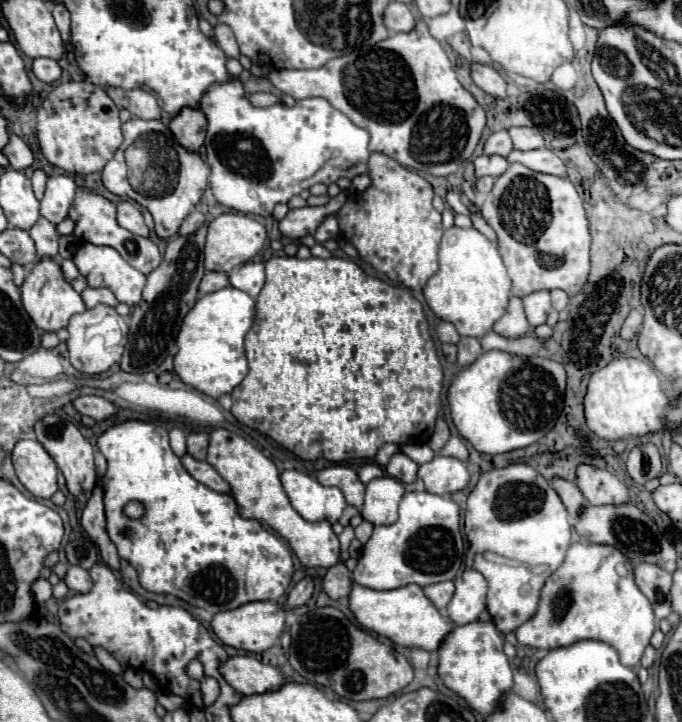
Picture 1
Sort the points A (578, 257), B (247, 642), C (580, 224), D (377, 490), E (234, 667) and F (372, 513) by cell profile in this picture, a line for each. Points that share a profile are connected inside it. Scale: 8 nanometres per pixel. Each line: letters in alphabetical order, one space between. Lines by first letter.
A C
B
D F
E

